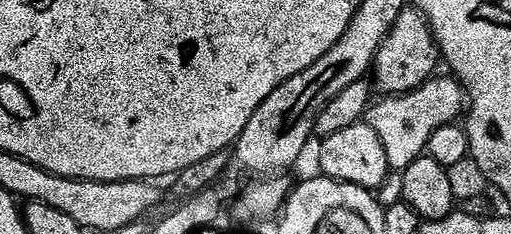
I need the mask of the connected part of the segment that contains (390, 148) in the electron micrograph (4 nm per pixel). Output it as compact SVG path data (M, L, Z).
M436 76L413 93L386 97L368 109L367 121L381 137L393 170L401 172L407 169L413 160L422 157L429 137L437 128L452 125L462 117L465 91L458 79L446 77Z

